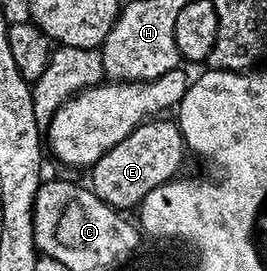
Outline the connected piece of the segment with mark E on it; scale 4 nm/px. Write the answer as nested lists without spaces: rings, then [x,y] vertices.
[[[153,117],[146,123],[139,123],[130,137],[122,137],[122,141],[114,145],[114,149],[98,157],[98,161],[90,168],[90,186],[93,193],[111,207],[136,209],[146,193],[150,193],[150,189],[158,189],[164,183],[177,178],[179,171],[176,170],[184,155],[186,156],[186,144],[179,122],[172,120],[171,123],[168,117]]]

